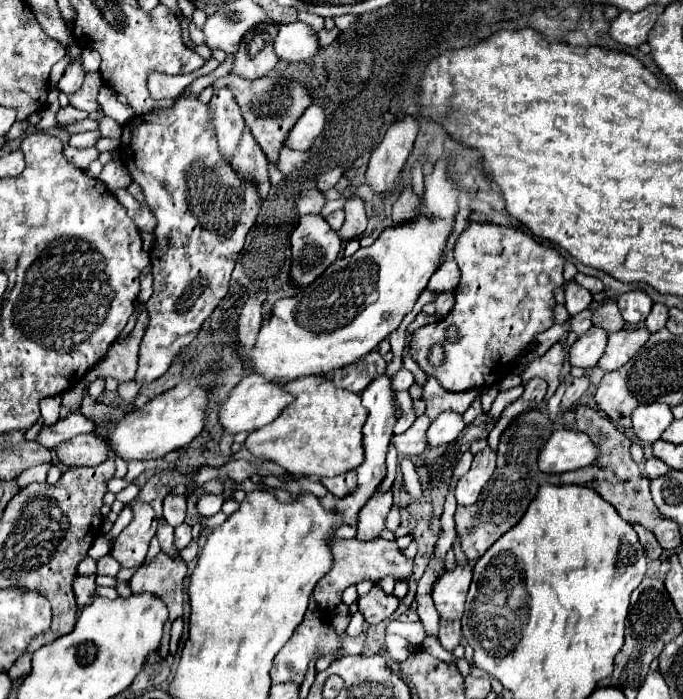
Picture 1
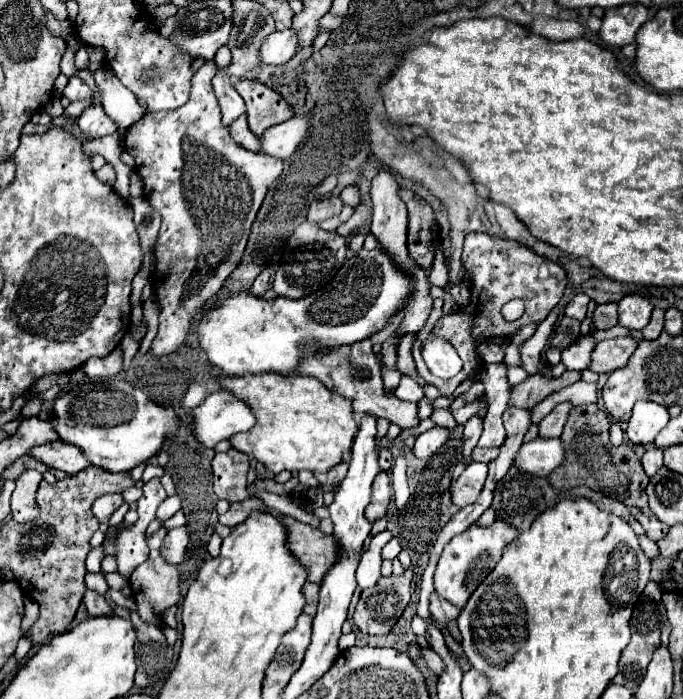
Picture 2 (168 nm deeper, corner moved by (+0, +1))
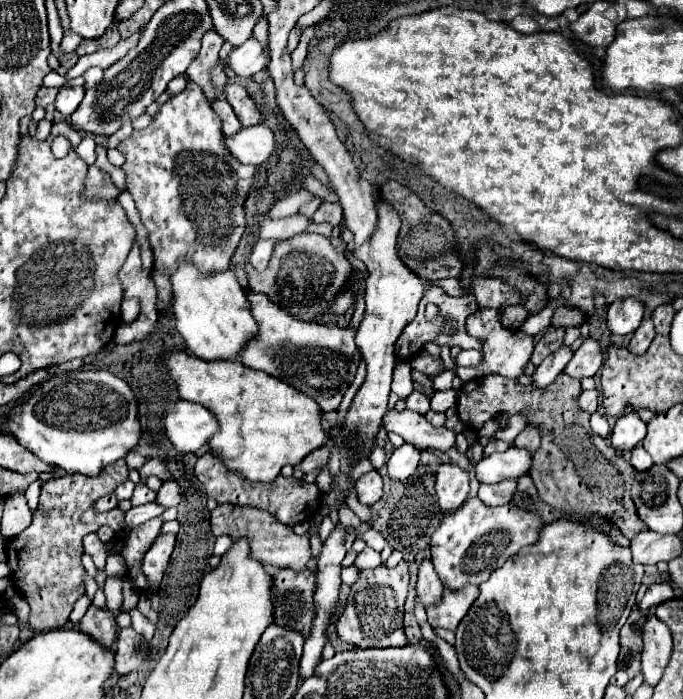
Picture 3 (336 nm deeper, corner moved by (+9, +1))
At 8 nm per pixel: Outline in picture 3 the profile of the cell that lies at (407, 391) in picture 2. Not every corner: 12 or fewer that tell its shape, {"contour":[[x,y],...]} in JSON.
{"contour":[[412,392],[406,408],[426,414],[430,400],[422,392]]}

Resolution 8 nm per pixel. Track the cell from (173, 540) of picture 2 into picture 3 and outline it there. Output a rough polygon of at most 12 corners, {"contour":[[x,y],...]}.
{"contour":[[160,534],[146,552],[142,570],[158,584],[174,550],[174,534]]}

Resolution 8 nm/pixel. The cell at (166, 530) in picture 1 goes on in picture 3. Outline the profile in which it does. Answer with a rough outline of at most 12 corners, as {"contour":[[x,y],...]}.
{"contour":[[166,480],[158,490],[156,504],[178,506],[180,488]]}

